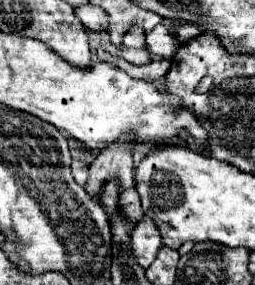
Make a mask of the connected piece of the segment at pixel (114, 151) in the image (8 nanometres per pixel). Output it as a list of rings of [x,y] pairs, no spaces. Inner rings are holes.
[[[126,134],[126,138],[122,138],[122,142],[112,142],[112,146],[108,146],[106,150],[102,150],[96,156],[96,160],[90,164],[90,178],[84,186],[88,196],[94,198],[108,178],[120,178],[122,188],[136,186],[132,155],[134,138],[136,138],[136,134]]]

